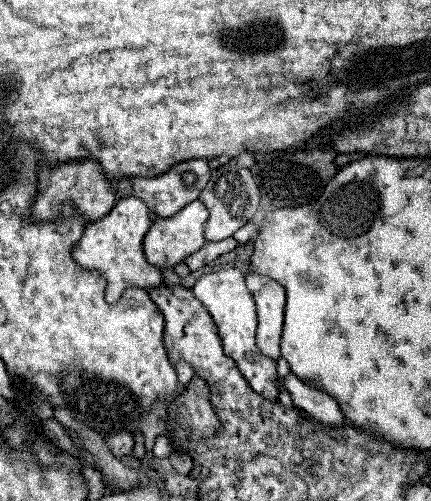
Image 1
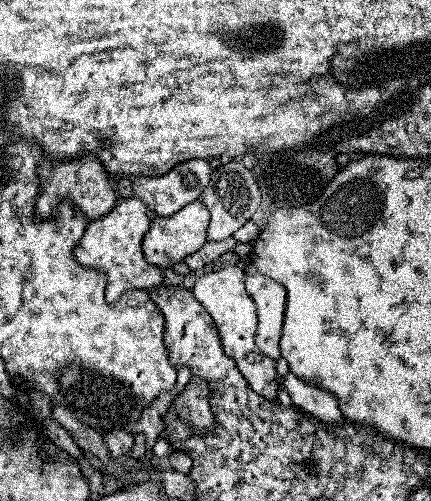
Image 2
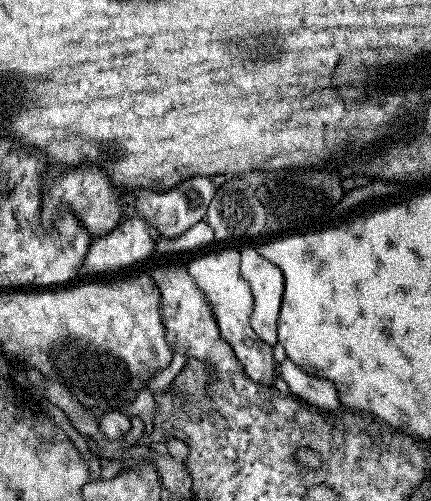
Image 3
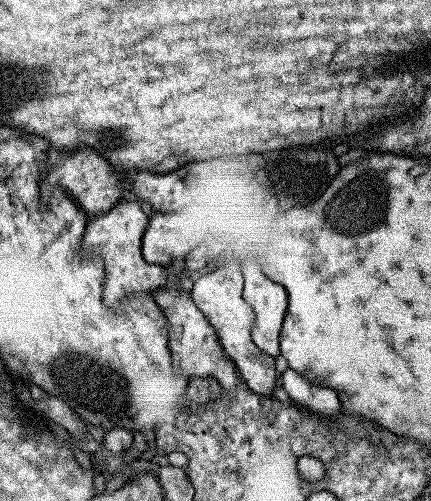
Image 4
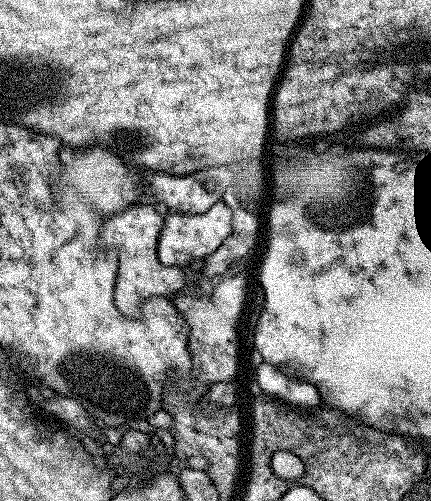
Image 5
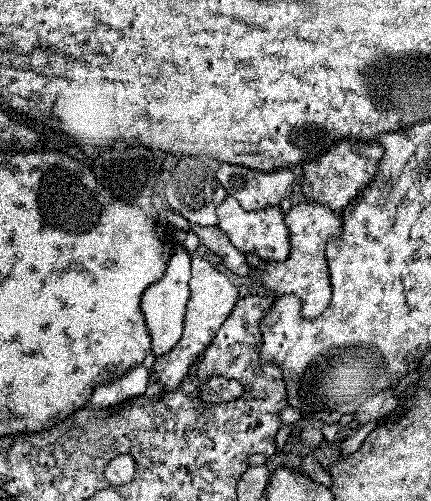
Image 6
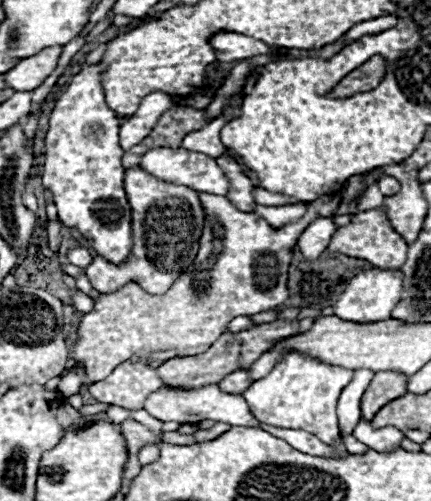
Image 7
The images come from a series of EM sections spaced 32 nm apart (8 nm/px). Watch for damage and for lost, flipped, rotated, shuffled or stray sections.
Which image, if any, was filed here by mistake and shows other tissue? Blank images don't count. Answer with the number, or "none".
7

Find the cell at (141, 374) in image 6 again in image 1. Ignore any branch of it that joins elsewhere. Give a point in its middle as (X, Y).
(324, 408)

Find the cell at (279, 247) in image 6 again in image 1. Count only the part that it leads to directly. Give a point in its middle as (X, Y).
(171, 241)

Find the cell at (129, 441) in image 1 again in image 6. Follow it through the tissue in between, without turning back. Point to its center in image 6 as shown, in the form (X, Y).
(311, 437)

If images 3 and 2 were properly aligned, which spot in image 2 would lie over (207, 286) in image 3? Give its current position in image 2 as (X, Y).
(211, 309)

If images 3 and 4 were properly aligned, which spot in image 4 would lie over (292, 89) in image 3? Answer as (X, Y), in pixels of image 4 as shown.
(290, 76)

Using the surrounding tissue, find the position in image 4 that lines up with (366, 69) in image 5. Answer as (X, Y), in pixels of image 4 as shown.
(389, 73)

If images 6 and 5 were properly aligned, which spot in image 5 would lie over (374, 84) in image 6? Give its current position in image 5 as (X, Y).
(65, 86)

